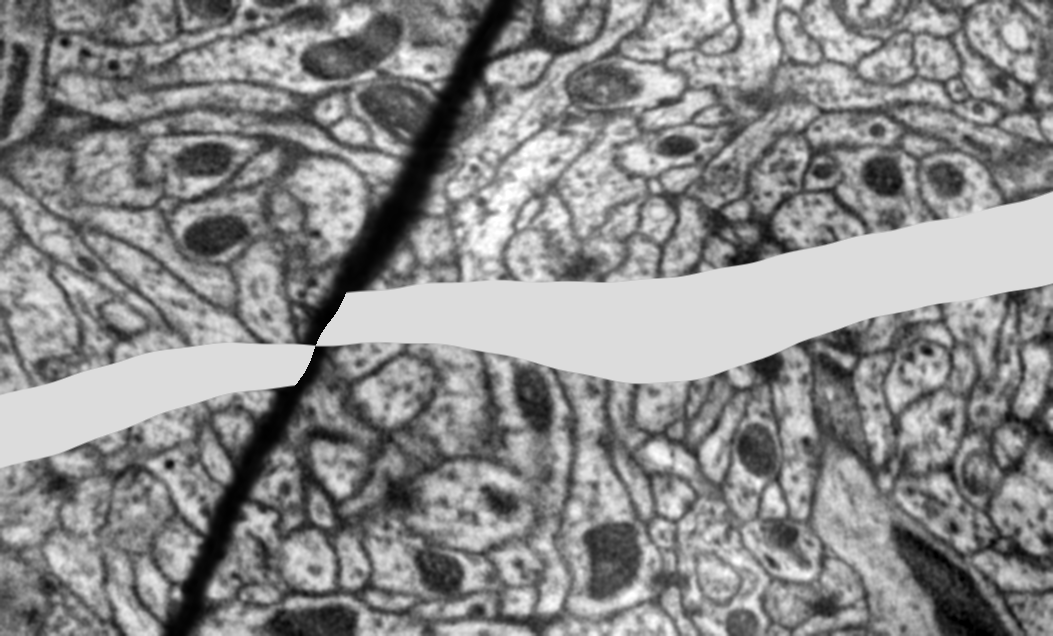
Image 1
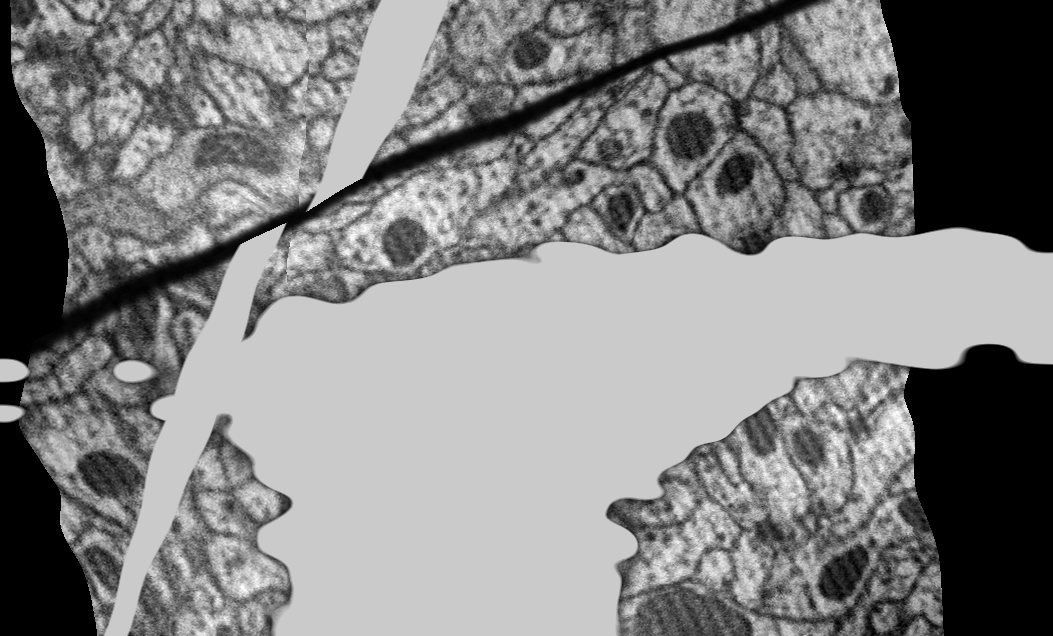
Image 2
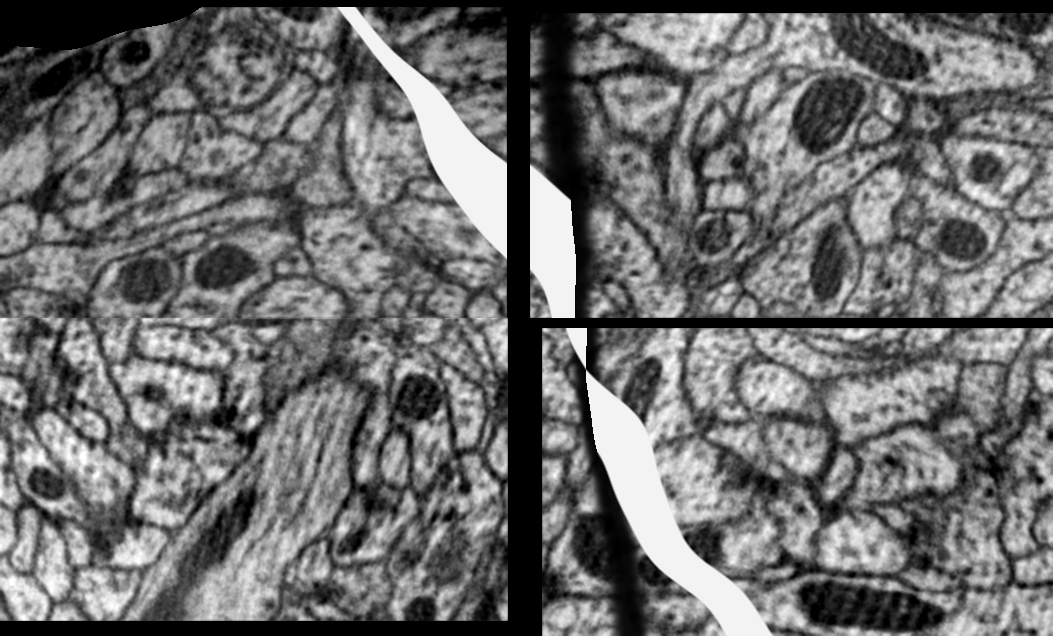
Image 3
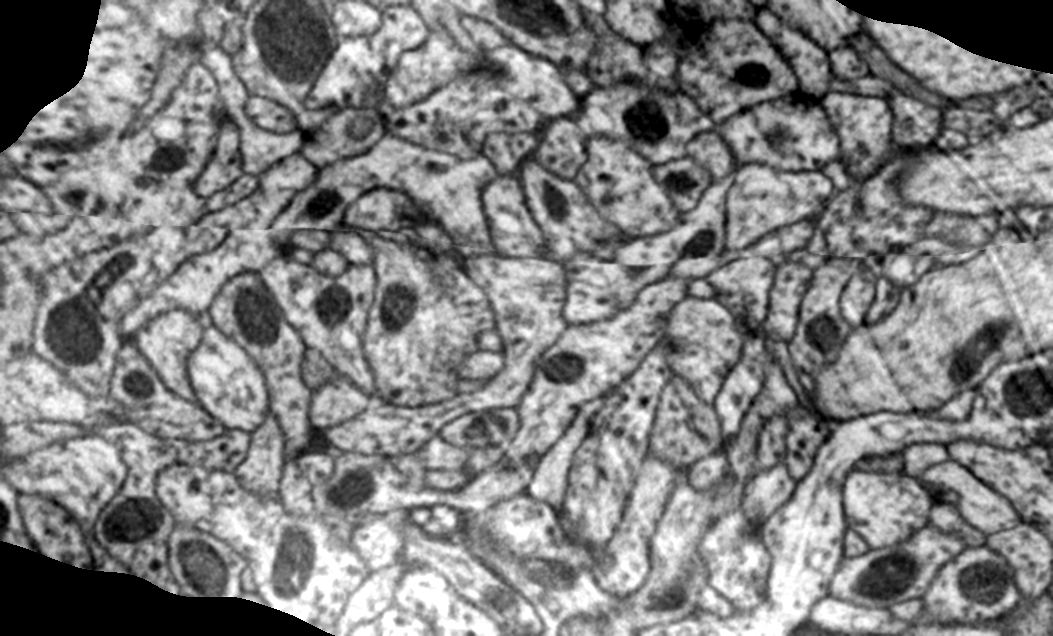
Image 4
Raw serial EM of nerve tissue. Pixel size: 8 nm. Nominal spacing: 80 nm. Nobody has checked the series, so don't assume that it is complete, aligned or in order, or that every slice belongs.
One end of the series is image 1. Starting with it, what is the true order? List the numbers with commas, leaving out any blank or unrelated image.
1, 3, 4, 2

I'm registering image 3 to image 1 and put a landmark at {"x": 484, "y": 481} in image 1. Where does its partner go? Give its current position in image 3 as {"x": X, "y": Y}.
{"x": 672, "y": 454}

